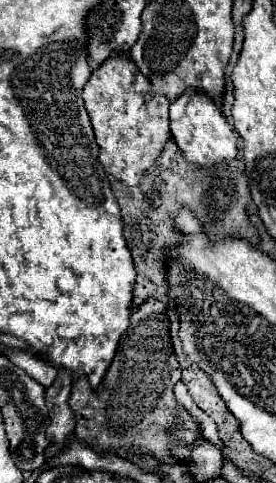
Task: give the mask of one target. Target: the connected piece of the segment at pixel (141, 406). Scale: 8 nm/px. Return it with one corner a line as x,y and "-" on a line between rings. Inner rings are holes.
149,297
143,301
133,313
131,313
131,325
129,329
121,335
117,353
113,357
113,363
109,365
103,381
99,383
97,389
93,389
87,381
85,375
81,375
71,389
69,405
77,415
77,427
75,427
75,437
87,445
91,445
99,453
107,453
109,449
115,447
137,447
143,453
153,453
161,463
175,463
171,457
171,447
177,441
193,441
197,439
197,423
193,423
191,415
177,407
175,395
173,395
173,385
181,379
181,365
175,357
171,335
169,335
169,317
167,317
167,303
-
181,417
185,421
183,429
177,429
173,435
167,433
169,425
173,419

